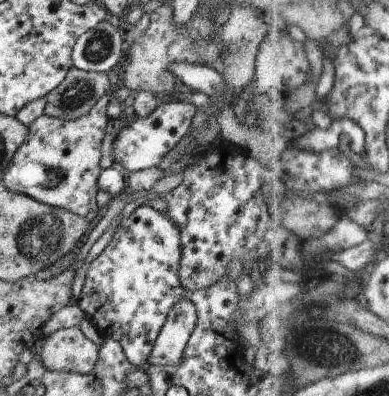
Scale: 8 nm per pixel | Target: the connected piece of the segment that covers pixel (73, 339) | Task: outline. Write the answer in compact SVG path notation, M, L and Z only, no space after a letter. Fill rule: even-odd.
M80 326L61 328L43 340L39 360L46 371L87 375L95 370L99 347L83 334Z

